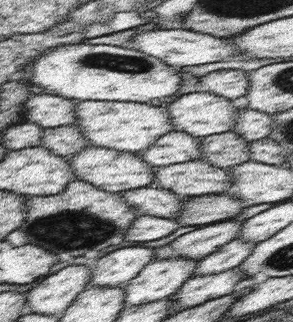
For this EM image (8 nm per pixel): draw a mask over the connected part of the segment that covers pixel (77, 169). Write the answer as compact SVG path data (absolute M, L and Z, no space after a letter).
M87 146L80 152L69 156L70 167L74 172L74 179L90 182L93 186L105 192L123 192L147 186L154 180L155 168L143 162L141 154L119 151L116 148L101 148Z

